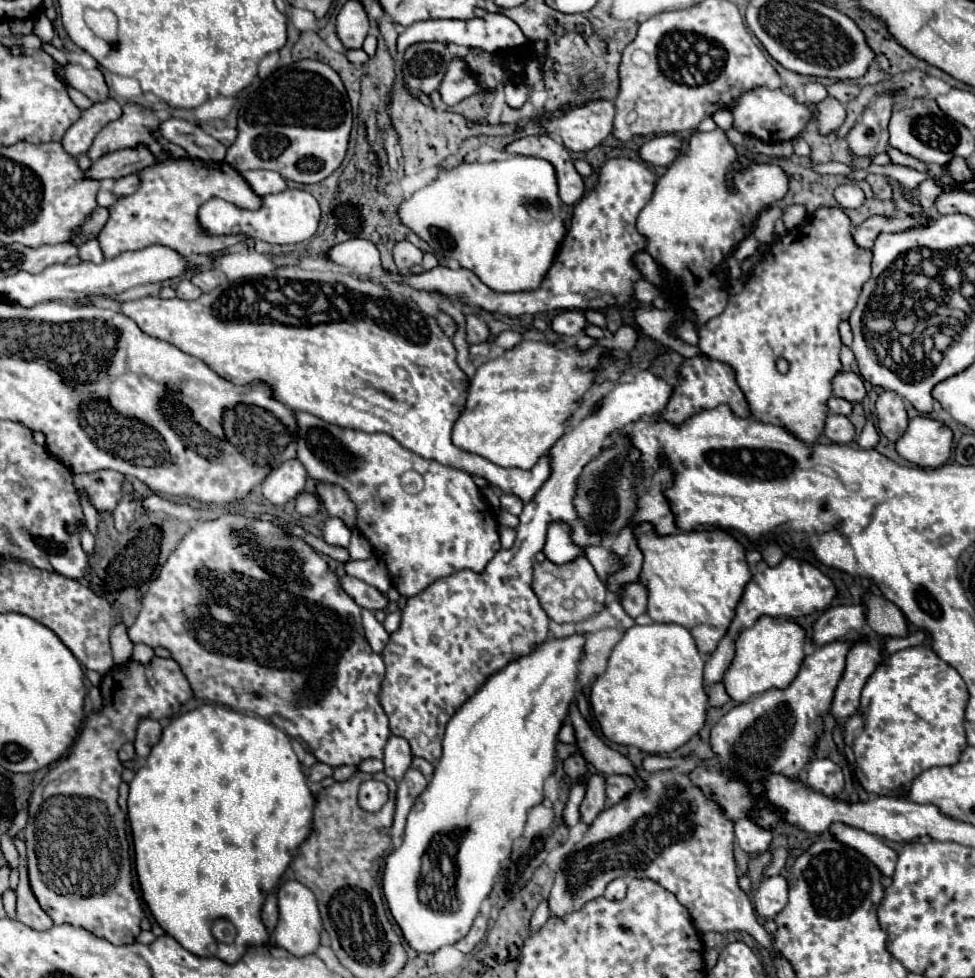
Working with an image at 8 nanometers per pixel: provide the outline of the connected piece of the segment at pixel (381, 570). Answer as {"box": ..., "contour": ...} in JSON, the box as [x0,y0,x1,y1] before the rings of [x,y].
{"box":[344,556,392,594],"contour":[[[374,556],[368,558],[368,560],[362,560],[362,562],[350,560],[350,562],[344,564],[344,570],[346,570],[348,576],[354,576],[354,578],[370,584],[370,586],[376,586],[384,594],[392,584],[386,564],[382,560],[378,560],[378,558],[374,558]]]}

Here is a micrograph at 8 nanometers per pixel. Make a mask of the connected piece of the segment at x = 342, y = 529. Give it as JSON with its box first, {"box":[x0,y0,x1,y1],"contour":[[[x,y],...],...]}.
{"box":[322,518,350,548],"contour":[[[328,518],[322,526],[322,534],[324,534],[324,540],[332,546],[348,548],[350,544],[350,530],[346,528],[346,524],[340,518]]]}

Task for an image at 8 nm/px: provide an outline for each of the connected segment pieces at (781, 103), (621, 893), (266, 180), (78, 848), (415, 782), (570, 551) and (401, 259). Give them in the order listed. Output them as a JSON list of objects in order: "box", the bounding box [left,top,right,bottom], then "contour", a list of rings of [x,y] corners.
[{"box":[732,88,812,142],"contour":[[[754,88],[736,100],[732,116],[736,130],[748,136],[756,136],[764,142],[784,142],[784,140],[794,140],[804,130],[806,122],[812,118],[812,112],[808,110],[808,106],[798,104],[794,96],[786,94],[784,90]]]},{"box":[604,878,626,900],"contour":[[[624,878],[612,880],[612,882],[606,886],[604,896],[606,896],[608,900],[622,900],[622,898],[626,896],[626,882],[624,882]]]},{"box":[242,170,286,196],"contour":[[[250,170],[242,174],[244,180],[252,186],[252,190],[258,196],[266,194],[276,194],[286,190],[286,180],[278,172],[268,172],[268,170]]]},{"box":[24,656,194,946],"contour":[[[154,656],[150,660],[150,664],[142,664],[136,660],[130,660],[126,664],[114,666],[100,682],[100,692],[102,692],[102,710],[90,710],[88,718],[86,718],[86,726],[82,730],[82,734],[78,736],[78,740],[74,742],[70,754],[66,758],[60,760],[60,764],[56,764],[46,776],[44,780],[32,790],[30,800],[28,800],[28,822],[24,828],[24,840],[26,840],[26,866],[28,866],[28,880],[30,880],[30,888],[40,904],[40,908],[44,908],[44,912],[54,920],[54,924],[72,924],[76,928],[84,928],[88,932],[92,932],[94,936],[100,936],[116,946],[120,944],[132,944],[134,938],[140,934],[140,920],[144,918],[144,910],[140,906],[140,900],[132,888],[132,862],[130,862],[130,846],[128,846],[128,838],[126,838],[126,814],[122,812],[122,808],[118,806],[118,786],[122,782],[122,762],[118,760],[118,750],[122,744],[126,742],[134,742],[134,734],[136,734],[136,726],[142,718],[152,718],[152,720],[160,720],[160,718],[170,718],[172,714],[176,714],[180,710],[182,704],[186,704],[194,694],[192,688],[188,684],[188,678],[184,676],[180,664],[176,664],[176,660],[172,658],[158,658]]]},{"box":[388,768,428,836],"contour":[[[410,768],[404,774],[404,778],[398,784],[398,792],[396,792],[396,814],[394,814],[394,824],[388,830],[390,836],[402,836],[404,834],[406,816],[408,816],[416,796],[426,788],[426,784],[428,784],[426,778],[418,770],[414,770],[414,768]]]},{"box":[542,522,582,564],"contour":[[[566,522],[550,524],[548,538],[546,538],[542,552],[554,564],[566,564],[582,554],[582,550],[570,540],[570,526]]]},{"box":[394,240,422,272],"contour":[[[402,240],[394,246],[394,262],[400,272],[408,272],[414,264],[422,264],[422,250],[416,248],[412,242]]]}]

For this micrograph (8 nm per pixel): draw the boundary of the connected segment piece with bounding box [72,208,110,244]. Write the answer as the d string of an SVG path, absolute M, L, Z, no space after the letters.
M96 208L96 210L90 214L90 218L86 220L86 224L82 226L82 234L76 236L72 242L74 242L74 244L82 244L84 240L88 240L88 238L92 238L92 236L98 236L98 234L100 234L100 228L104 228L108 216L110 216L108 208Z

